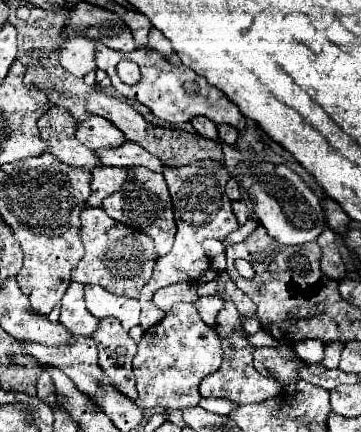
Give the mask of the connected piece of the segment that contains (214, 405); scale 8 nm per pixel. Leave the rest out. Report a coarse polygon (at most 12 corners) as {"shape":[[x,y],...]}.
{"shape":[[200,399],[210,413],[230,415],[238,405],[230,399]]}

